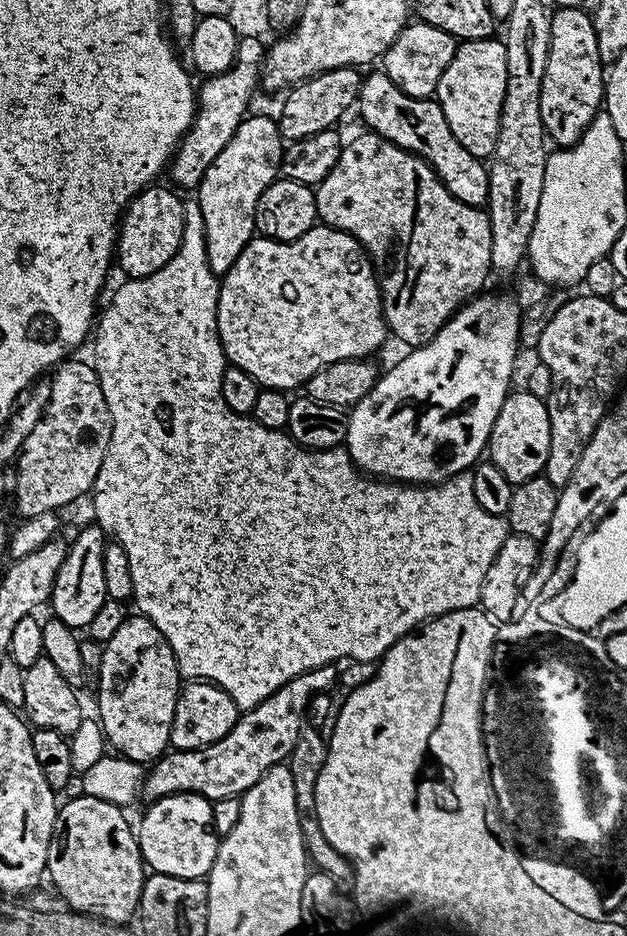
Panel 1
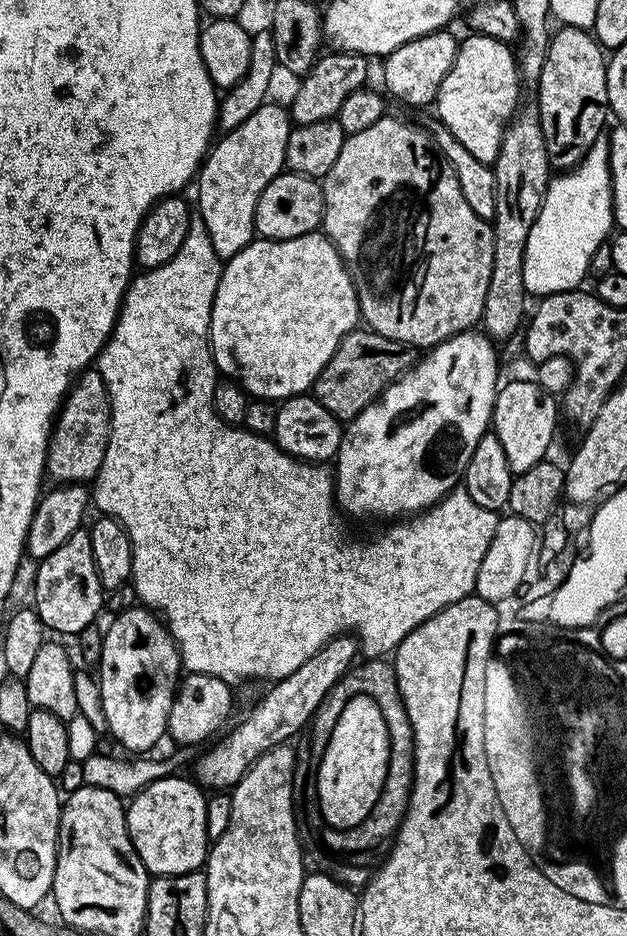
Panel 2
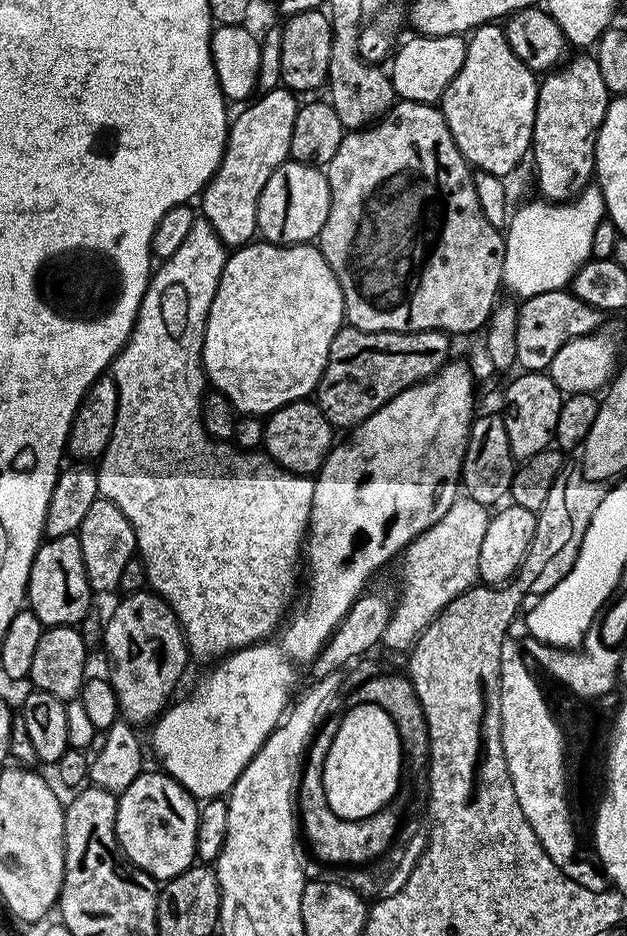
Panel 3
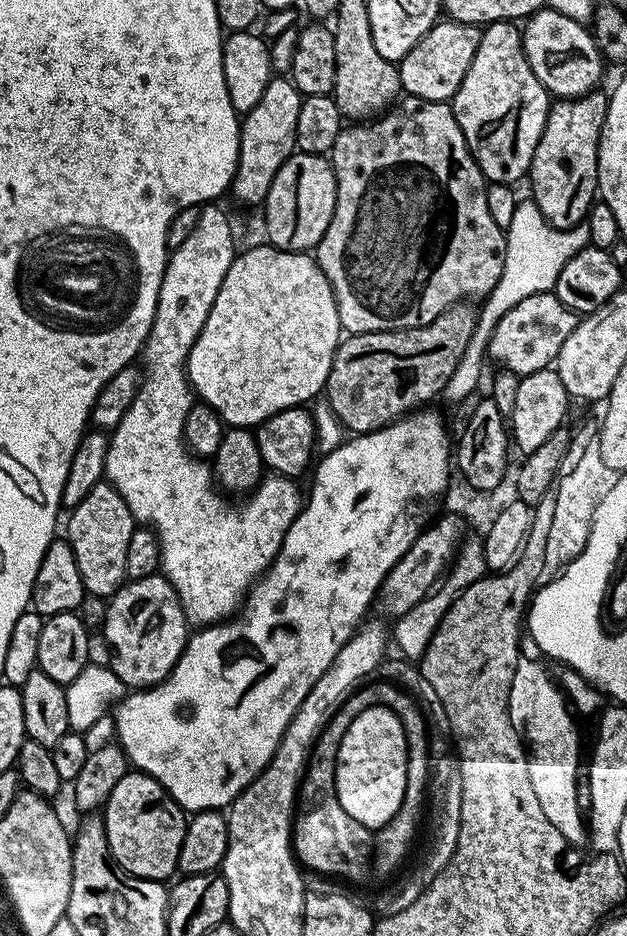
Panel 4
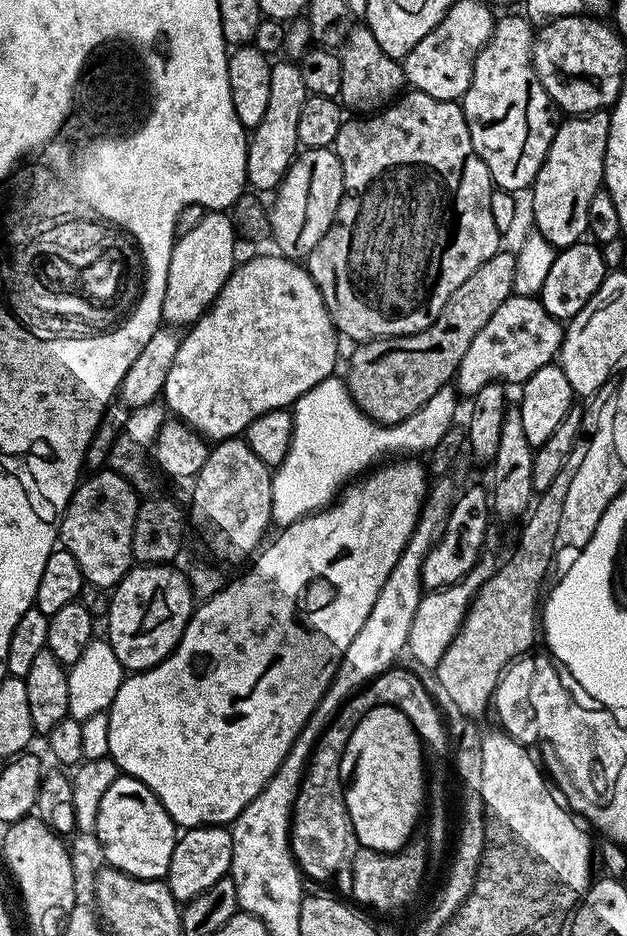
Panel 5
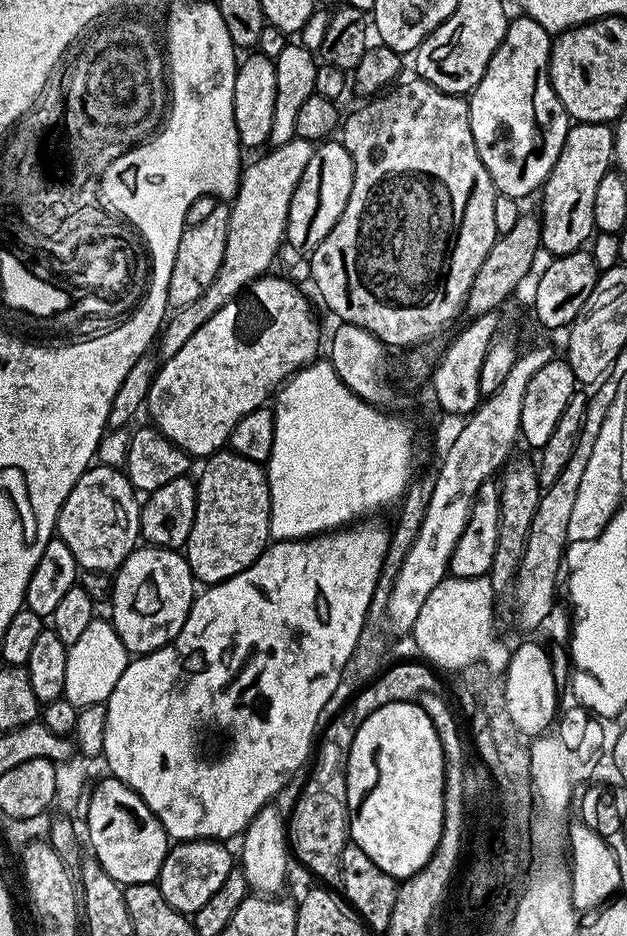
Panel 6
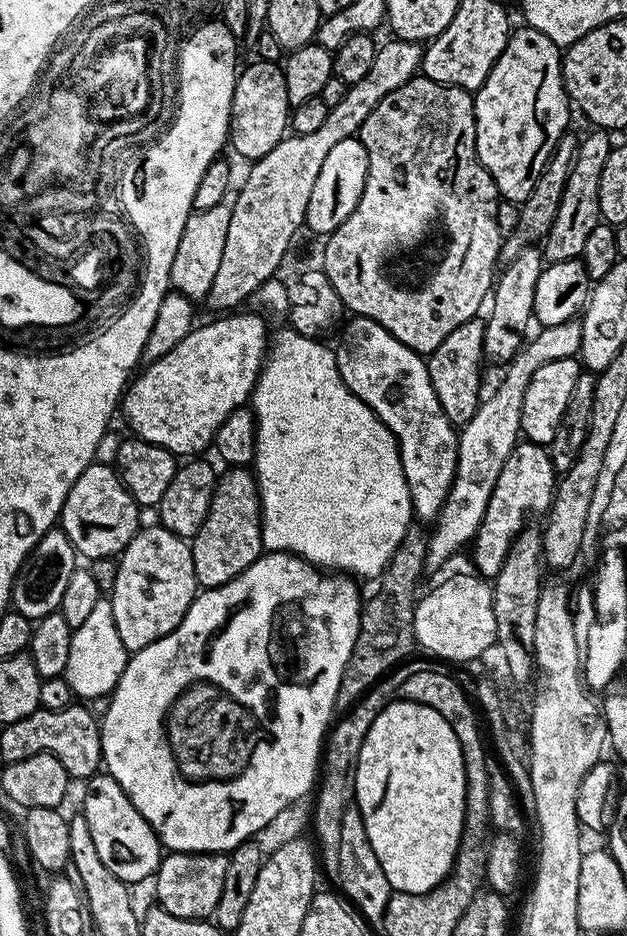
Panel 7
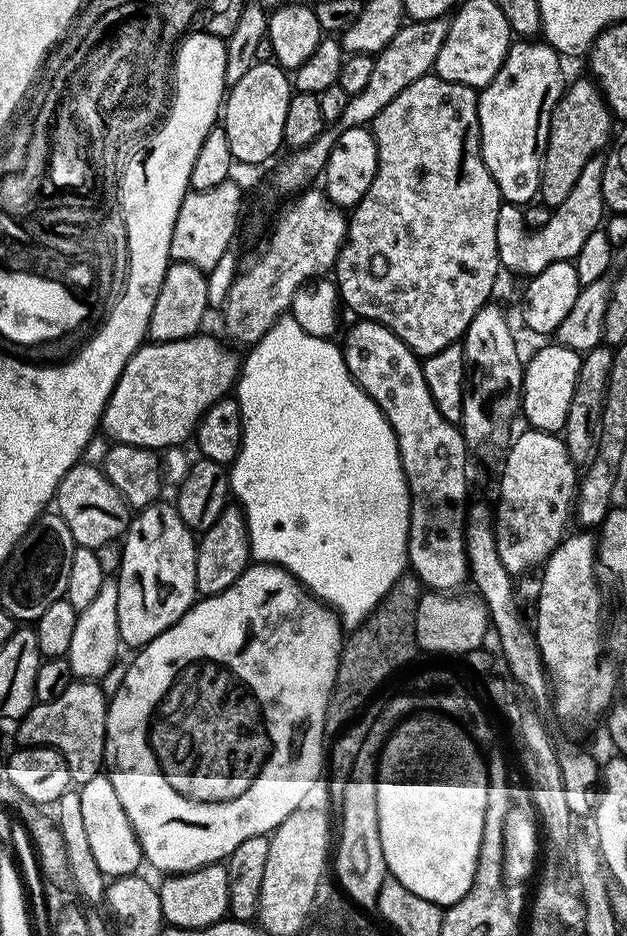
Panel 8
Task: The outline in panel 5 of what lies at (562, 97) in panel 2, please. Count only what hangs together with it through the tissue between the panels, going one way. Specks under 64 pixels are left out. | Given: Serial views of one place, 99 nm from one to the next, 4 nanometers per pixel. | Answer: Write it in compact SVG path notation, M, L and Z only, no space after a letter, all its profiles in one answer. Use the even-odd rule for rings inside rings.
M604 110L572 114L567 120L569 129L563 122L557 123L550 150L546 150L546 158L530 189L535 231L557 250L585 239L588 230L586 209L590 206L590 198L601 191L604 183L606 138L610 134L610 115ZM571 131L576 132L577 137L572 136Z

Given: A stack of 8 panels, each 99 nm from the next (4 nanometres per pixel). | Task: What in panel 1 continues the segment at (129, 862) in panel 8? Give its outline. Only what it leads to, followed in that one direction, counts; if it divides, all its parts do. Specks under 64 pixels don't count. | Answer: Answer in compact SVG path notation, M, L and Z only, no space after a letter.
M175 792L151 801L147 807L144 817L140 820L140 828L138 824L140 854L144 858L145 865L152 872L170 874L174 878L199 880L207 877L209 870L214 866L218 843L216 830L212 827L212 801L193 792Z

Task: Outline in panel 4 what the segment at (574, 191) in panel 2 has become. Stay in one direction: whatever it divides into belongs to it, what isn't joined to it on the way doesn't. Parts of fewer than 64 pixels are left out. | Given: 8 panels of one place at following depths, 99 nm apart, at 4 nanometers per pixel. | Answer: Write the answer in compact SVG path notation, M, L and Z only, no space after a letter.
M531 198L517 203L512 209L510 226L506 229L506 262L502 266L502 278L494 286L494 290L488 293L479 305L474 334L470 334L470 344L466 346L466 354L462 354L462 362L458 362L458 370L450 374L450 382L442 393L443 399L448 399L449 405L456 405L478 388L479 376L486 371L486 357L488 356L488 343L494 334L494 326L502 322L502 314L506 310L514 310L522 298L530 298L530 294L539 292L551 292L558 282L558 274L562 274L562 266L578 254L578 250L589 247L587 223L576 228L555 228L553 224L545 220L544 215L538 210L538 206Z

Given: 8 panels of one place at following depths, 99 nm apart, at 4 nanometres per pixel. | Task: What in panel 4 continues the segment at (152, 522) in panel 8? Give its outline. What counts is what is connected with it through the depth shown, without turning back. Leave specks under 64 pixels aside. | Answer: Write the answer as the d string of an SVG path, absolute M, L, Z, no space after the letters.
M162 574L133 580L125 583L107 601L105 610L105 622L102 627L102 635L108 643L108 660L111 670L118 674L118 678L125 686L132 690L153 688L155 684L161 684L174 670L178 658L184 653L184 647L188 645L190 625L184 617L182 602L174 590L174 586Z

